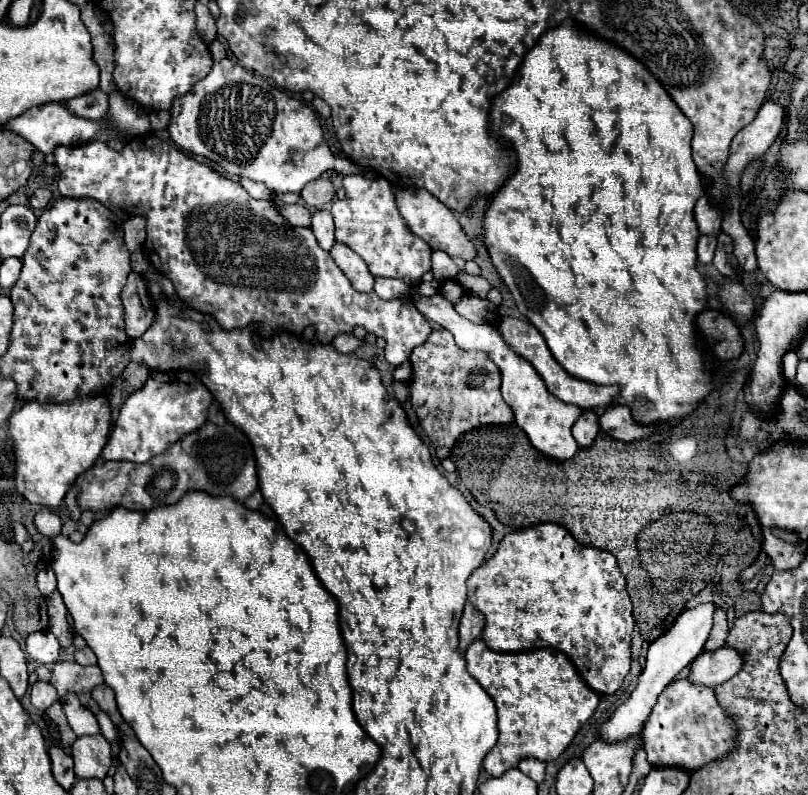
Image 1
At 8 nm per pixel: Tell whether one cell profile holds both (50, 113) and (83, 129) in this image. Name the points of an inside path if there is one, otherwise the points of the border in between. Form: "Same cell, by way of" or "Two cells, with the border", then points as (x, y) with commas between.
Same cell, by way of (66, 121)

